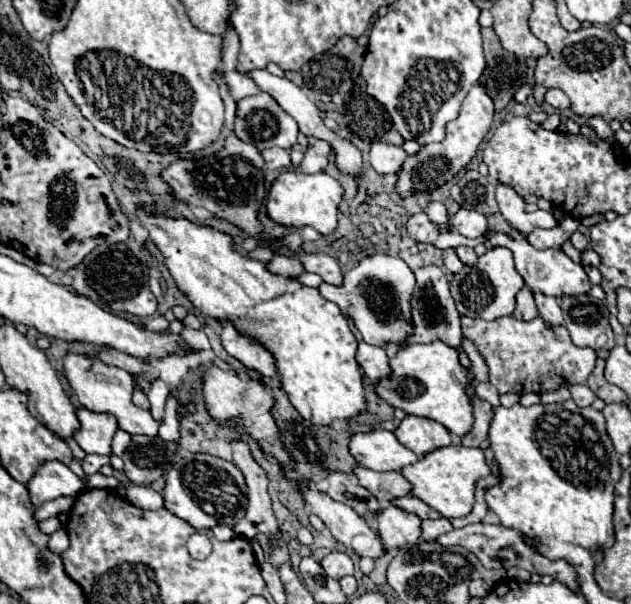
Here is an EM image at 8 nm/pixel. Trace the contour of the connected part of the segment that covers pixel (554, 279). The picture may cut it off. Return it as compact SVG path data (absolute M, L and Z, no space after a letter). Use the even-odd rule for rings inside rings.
M489 229L485 233L485 247L493 249L493 247L507 247L513 251L515 255L515 267L519 271L519 275L523 277L523 281L533 289L533 291L541 291L545 295L579 295L579 293L587 293L591 283L589 277L585 273L585 269L579 263L573 263L561 249L535 249L525 237L517 239L511 237L503 231L493 231Z

